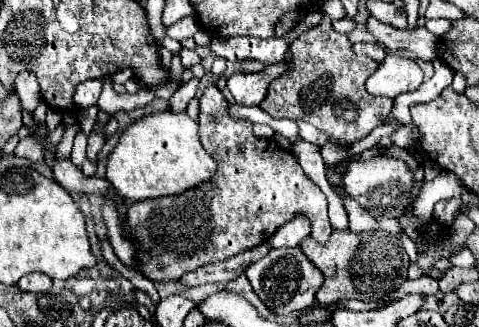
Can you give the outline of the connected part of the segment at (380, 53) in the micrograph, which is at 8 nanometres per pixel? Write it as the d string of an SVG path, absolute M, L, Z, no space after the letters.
M354 44L354 52L356 54L366 54L376 62L382 62L384 56L386 56L386 52L380 44Z

